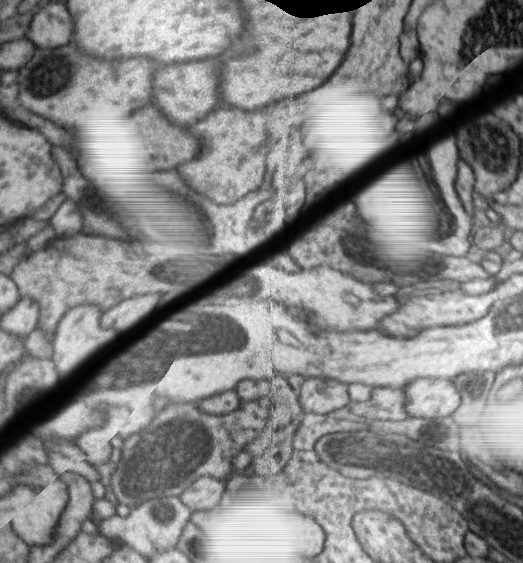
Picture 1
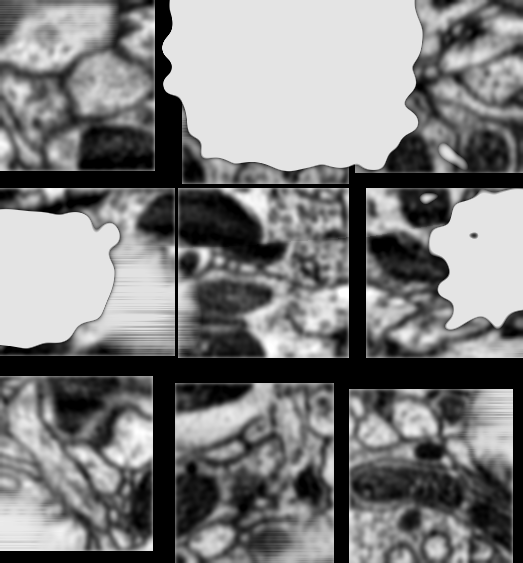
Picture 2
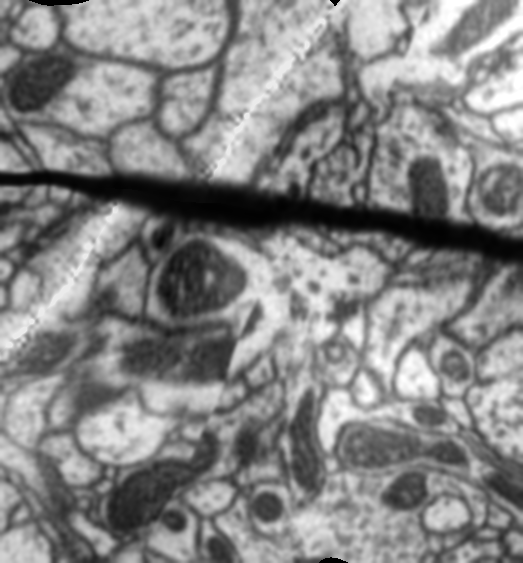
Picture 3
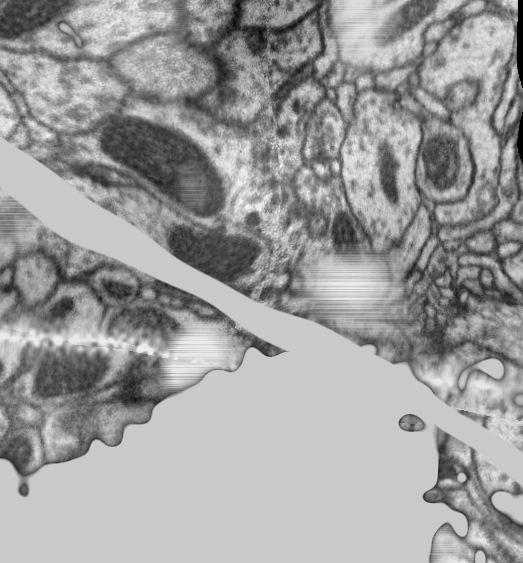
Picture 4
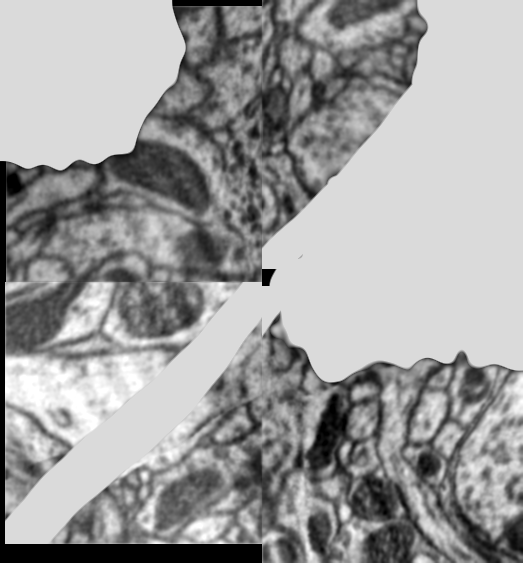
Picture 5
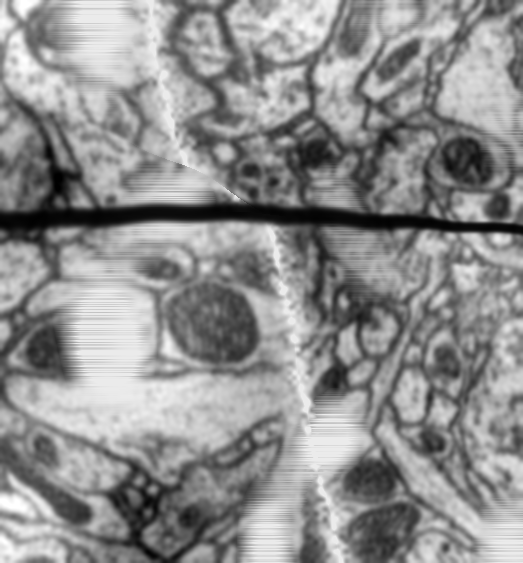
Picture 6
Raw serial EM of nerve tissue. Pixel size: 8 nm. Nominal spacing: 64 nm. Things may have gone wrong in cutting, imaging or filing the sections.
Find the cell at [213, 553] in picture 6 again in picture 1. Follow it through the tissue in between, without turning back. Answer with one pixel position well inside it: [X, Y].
[206, 493]

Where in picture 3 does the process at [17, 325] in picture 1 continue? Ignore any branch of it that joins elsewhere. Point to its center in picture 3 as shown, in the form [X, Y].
[25, 287]

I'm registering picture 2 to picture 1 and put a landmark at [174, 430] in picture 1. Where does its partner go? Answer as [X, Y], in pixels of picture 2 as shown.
[185, 481]

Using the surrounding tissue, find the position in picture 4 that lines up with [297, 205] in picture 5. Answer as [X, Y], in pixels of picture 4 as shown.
[351, 227]

